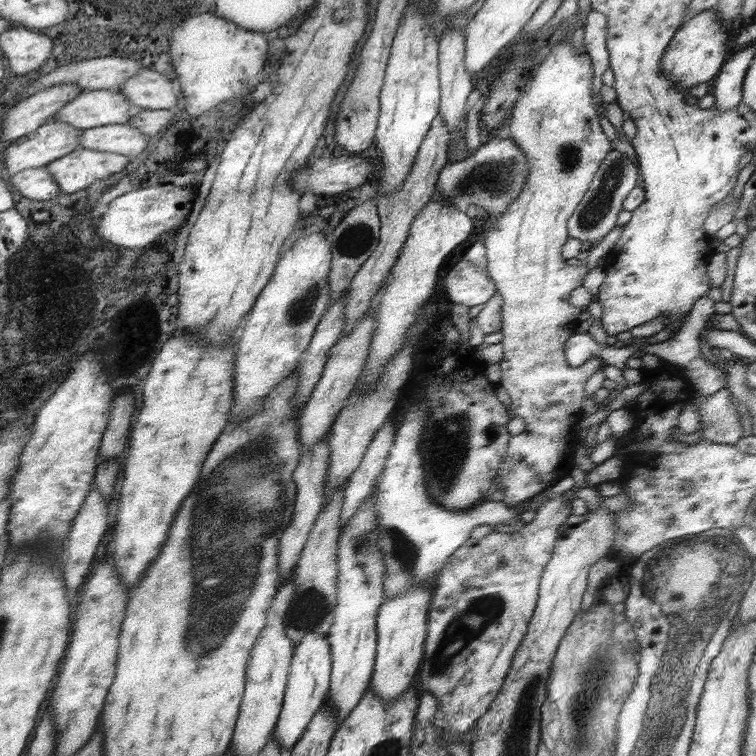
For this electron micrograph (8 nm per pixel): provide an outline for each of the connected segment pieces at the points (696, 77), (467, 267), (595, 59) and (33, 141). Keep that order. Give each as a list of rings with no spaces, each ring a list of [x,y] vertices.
[[[714,8],[688,17],[666,49],[661,60],[661,71],[675,82],[678,89],[685,91],[693,86],[712,82],[725,64],[727,42],[733,33],[732,29],[724,25]]]
[[[466,256],[446,274],[444,288],[450,302],[466,307],[485,304],[497,292],[493,277],[482,272]]]
[[[591,10],[586,16],[584,27],[584,42],[593,66],[591,89],[600,95],[603,87],[602,73],[609,68],[609,50],[607,49],[607,16]]]
[[[62,122],[43,125],[9,146],[5,145],[1,157],[8,176],[14,176],[27,168],[46,166],[79,148],[84,134],[82,129]]]

